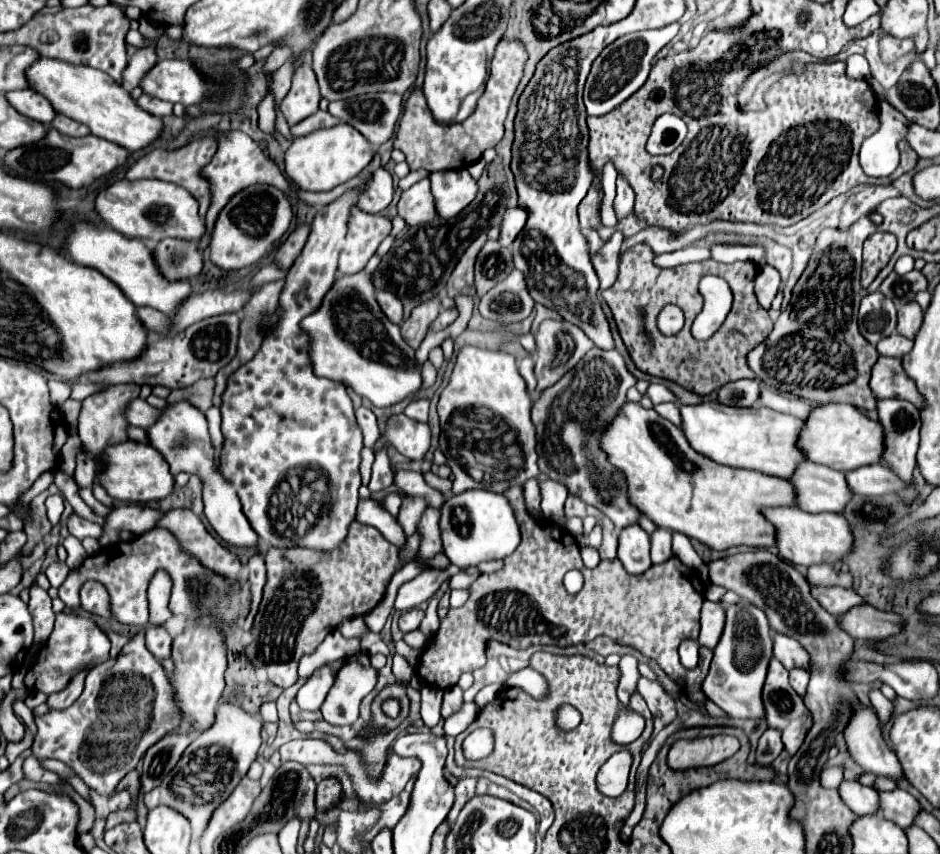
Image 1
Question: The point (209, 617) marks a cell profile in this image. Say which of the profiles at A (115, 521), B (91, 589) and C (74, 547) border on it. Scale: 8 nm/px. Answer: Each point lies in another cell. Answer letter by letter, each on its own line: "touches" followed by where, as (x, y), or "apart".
A: touches (145, 532)
B: touches (103, 587)
C: touches (81, 564)

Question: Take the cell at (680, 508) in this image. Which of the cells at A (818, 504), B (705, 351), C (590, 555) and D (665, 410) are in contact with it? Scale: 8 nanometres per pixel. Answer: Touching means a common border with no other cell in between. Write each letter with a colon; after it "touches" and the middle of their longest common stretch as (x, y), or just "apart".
A: touches (793, 490)
B: apart
C: apart
D: touches (665, 418)

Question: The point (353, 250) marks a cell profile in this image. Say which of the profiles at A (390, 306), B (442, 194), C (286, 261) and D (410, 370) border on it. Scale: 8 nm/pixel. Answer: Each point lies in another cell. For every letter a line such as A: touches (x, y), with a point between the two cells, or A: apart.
A: apart
B: apart
C: apart
D: touches (352, 273)

